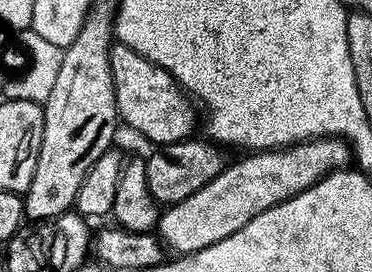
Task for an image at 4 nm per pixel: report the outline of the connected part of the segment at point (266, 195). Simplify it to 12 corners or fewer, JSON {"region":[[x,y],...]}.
{"region":[[338,136],[228,163],[160,215],[175,254],[200,252],[346,169]]}

